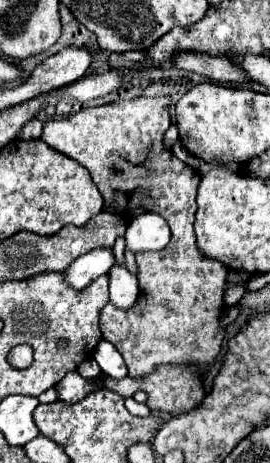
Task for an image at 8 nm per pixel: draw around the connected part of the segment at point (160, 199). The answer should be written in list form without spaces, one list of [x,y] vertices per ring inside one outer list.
[[[135,98],[135,100],[117,100],[97,108],[83,108],[69,118],[51,118],[43,126],[41,140],[53,146],[57,152],[77,160],[91,172],[95,186],[101,190],[105,200],[105,210],[111,210],[117,216],[131,214],[141,208],[143,212],[155,212],[171,228],[171,242],[165,250],[140,252],[135,255],[139,266],[139,298],[129,310],[119,310],[113,304],[107,304],[105,312],[101,312],[101,334],[103,340],[111,342],[129,368],[129,376],[135,380],[149,376],[163,364],[173,366],[189,366],[195,372],[205,376],[217,356],[221,352],[221,344],[225,338],[225,328],[221,326],[223,316],[223,286],[227,282],[229,270],[215,260],[205,260],[197,252],[195,246],[195,196],[201,182],[197,170],[181,162],[169,148],[165,148],[165,132],[171,126],[169,118],[169,98]]]

